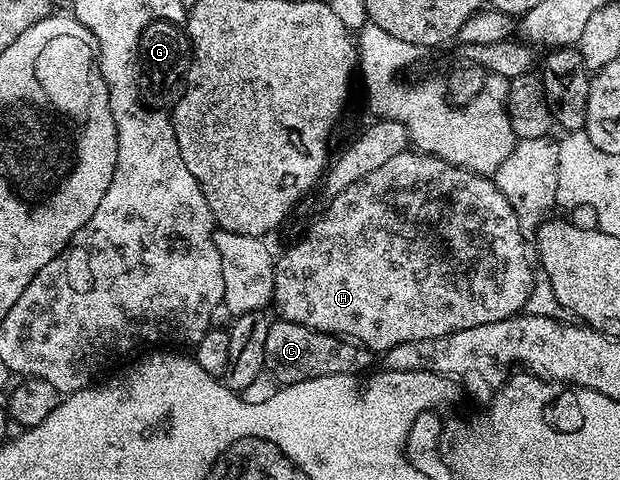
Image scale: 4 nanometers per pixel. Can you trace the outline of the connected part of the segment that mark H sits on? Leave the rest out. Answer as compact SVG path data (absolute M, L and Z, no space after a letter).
M406 151L387 159L383 167L371 171L363 179L351 183L341 193L332 198L333 201L321 213L321 218L306 231L285 254L276 258L275 287L272 304L284 320L299 323L303 327L311 327L320 333L332 333L335 337L343 337L377 355L384 355L391 347L399 347L399 343L411 343L419 339L435 339L439 335L451 335L455 331L467 331L467 327L479 327L483 323L499 323L508 317L518 316L528 306L529 296L535 280L535 265L529 262L531 249L525 246L526 230L517 217L513 205L499 191L496 180L483 173L473 173L461 165L435 157L432 153Z

